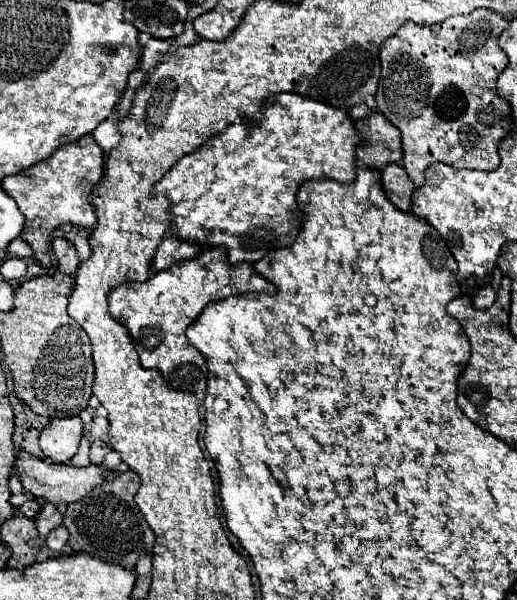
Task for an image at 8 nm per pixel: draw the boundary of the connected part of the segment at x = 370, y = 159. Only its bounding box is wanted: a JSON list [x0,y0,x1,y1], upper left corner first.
[357,110,401,170]

